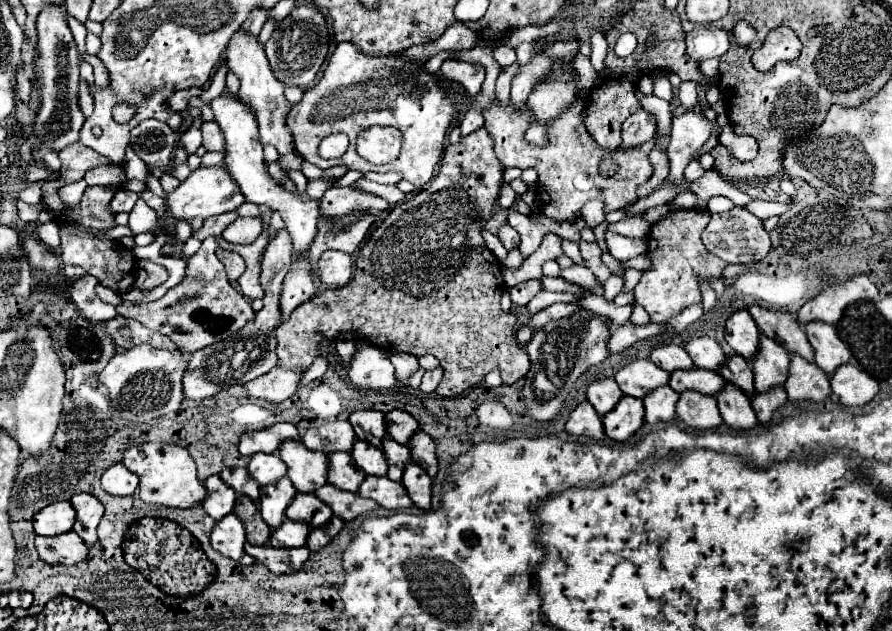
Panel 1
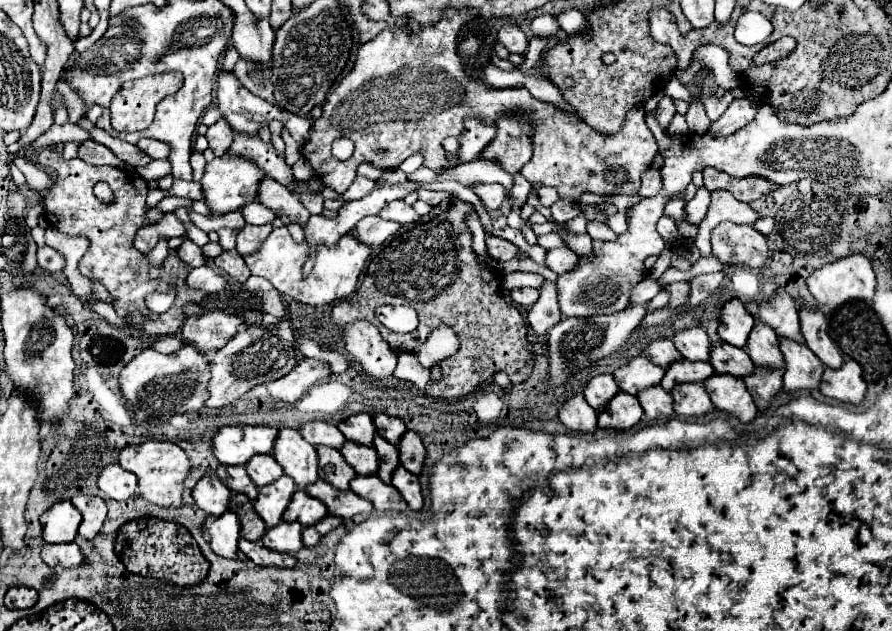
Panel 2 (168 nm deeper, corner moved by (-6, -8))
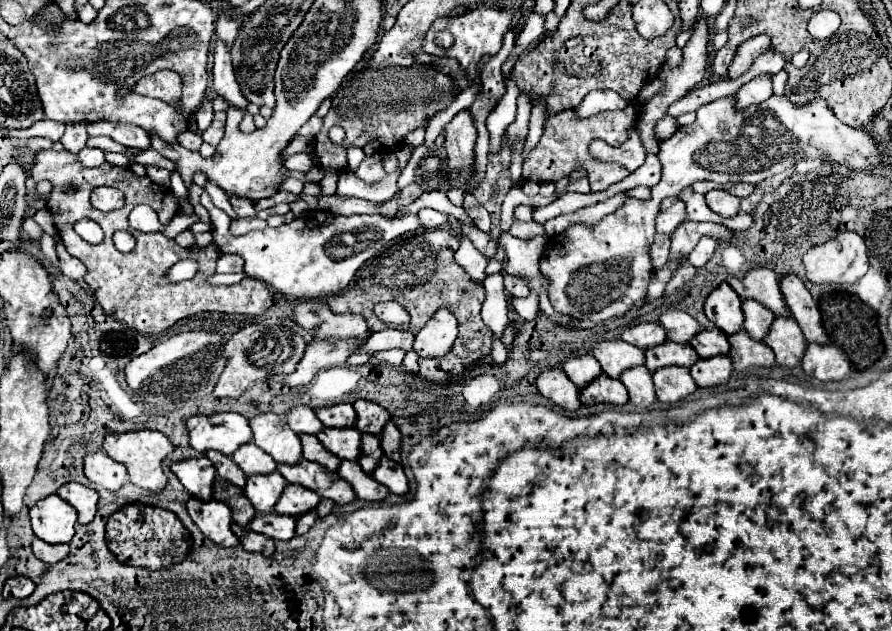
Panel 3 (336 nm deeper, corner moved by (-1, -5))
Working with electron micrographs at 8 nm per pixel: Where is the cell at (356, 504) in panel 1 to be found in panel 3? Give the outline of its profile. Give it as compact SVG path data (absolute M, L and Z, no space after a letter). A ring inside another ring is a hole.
M304 460L294 466L278 466L278 472L290 482L314 490L320 498L328 498L336 504L350 504L356 500L354 490L336 472L324 470L320 464Z

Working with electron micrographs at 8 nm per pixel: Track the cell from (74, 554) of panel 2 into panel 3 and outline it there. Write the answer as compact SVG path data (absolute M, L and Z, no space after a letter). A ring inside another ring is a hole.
M34 538L32 550L34 550L34 556L40 558L42 562L54 564L54 562L60 562L62 558L68 556L70 546L68 544L48 544L48 542L40 540L40 538Z

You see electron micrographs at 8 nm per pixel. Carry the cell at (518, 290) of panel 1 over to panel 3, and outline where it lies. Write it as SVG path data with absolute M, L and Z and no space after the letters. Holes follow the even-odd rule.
M504 274L504 288L510 296L516 296L516 298L526 298L530 294L528 284L522 278L516 278L510 274Z

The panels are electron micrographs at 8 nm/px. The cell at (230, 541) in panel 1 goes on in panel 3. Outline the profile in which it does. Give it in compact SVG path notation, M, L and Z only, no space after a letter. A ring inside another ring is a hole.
M190 498L188 504L188 514L194 520L194 524L200 528L200 532L212 540L218 546L236 546L240 540L234 536L230 530L230 508L218 500L212 502L202 502L196 498Z

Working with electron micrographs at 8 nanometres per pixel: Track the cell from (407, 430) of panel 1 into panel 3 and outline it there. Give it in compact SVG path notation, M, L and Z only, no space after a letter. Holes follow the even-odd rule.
M356 400L354 410L356 410L356 416L358 416L356 428L362 434L368 432L368 434L380 436L384 426L390 422L390 414L382 406L378 406L374 402L368 402L368 400Z

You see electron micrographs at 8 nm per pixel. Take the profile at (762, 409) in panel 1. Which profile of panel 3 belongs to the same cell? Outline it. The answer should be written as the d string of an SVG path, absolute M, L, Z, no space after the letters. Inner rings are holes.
M740 330L734 336L728 336L728 340L732 346L732 352L730 352L732 366L736 372L742 374L752 368L770 368L776 364L772 348L762 342L750 340L750 336L746 336L744 330Z

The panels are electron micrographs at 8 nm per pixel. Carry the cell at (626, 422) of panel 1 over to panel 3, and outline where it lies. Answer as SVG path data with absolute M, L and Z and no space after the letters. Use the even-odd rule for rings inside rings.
M604 374L602 378L594 380L594 384L590 384L590 388L580 392L580 400L584 406L594 406L596 402L624 406L628 402L628 392L620 380L610 380Z

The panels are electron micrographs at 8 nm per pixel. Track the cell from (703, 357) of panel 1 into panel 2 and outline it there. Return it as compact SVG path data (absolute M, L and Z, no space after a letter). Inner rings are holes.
M703 327L685 329L673 335L675 347L681 351L681 355L689 361L709 361L711 341Z

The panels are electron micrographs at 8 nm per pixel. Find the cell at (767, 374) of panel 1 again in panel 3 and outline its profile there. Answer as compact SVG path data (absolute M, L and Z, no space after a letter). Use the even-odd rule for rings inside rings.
M744 300L742 310L744 310L744 318L746 318L742 328L750 334L750 338L764 342L766 332L770 330L776 316L768 308L762 308L762 304L758 304L756 300Z

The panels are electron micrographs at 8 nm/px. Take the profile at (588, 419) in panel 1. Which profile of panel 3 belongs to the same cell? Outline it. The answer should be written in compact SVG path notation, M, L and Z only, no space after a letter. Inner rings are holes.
M552 368L542 372L536 384L544 398L548 398L552 404L560 406L566 412L576 412L582 406L580 392L574 388L574 384L570 384L568 376L562 370Z

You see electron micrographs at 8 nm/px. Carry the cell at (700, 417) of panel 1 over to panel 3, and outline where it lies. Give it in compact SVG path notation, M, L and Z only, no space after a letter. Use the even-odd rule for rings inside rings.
M670 366L654 372L654 386L658 400L664 404L676 404L688 398L690 394L694 394L698 388L694 384L694 378L690 376L690 370L678 366Z

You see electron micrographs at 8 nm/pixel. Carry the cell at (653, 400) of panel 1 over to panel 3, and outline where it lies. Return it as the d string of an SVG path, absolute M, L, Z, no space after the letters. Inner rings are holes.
M630 368L630 372L622 374L620 382L626 386L630 402L638 408L650 408L656 402L652 374L646 368Z

